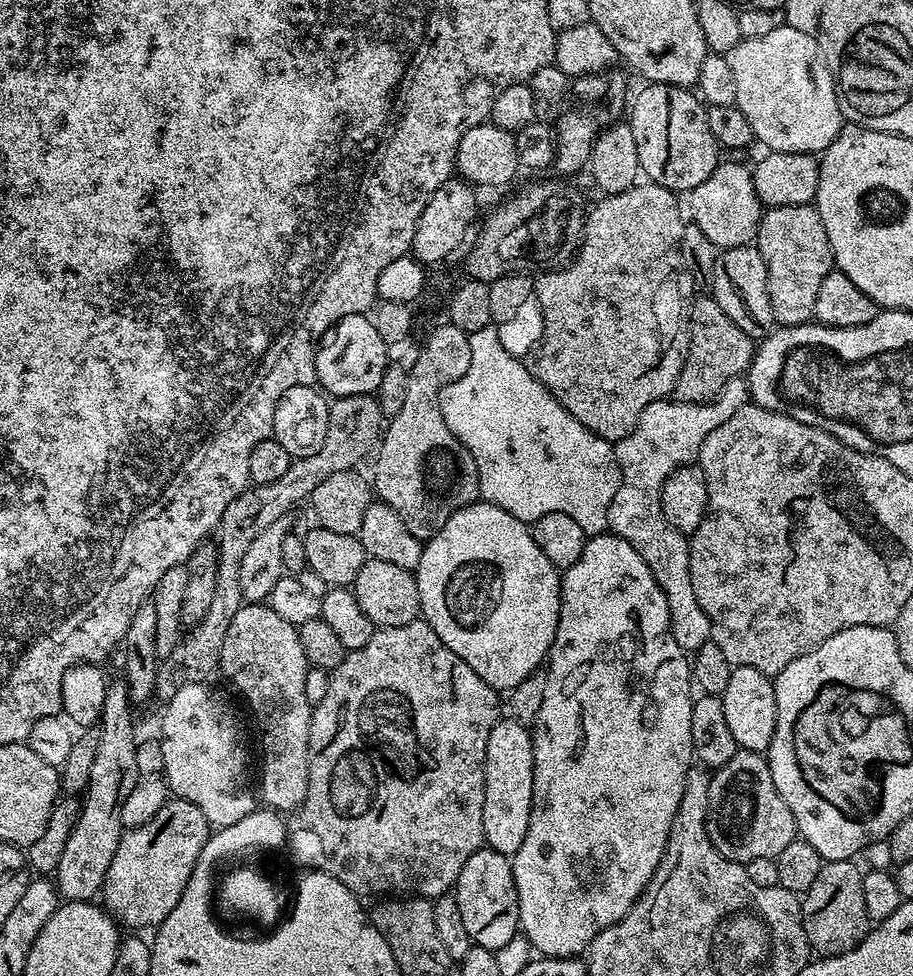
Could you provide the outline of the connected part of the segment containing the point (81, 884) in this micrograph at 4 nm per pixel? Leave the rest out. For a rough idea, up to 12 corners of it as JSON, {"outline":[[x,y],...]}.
{"outline":[[123,679],[108,684],[80,816],[54,873],[65,901],[101,895],[142,778]]}

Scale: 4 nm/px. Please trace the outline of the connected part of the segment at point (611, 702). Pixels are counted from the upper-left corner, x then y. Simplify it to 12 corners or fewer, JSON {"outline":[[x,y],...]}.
{"outline":[[630,542],[563,569],[520,928],[576,958],[664,857],[694,681]]}

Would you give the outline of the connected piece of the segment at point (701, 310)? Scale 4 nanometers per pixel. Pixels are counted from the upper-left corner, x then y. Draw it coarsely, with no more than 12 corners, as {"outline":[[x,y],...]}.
{"outline":[[710,294],[692,301],[688,357],[674,389],[708,404],[743,377],[753,337]]}

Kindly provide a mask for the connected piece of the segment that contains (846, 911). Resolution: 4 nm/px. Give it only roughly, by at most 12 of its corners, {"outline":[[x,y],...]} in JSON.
{"outline":[[830,860],[800,900],[811,951],[854,950],[870,921],[864,872]]}

